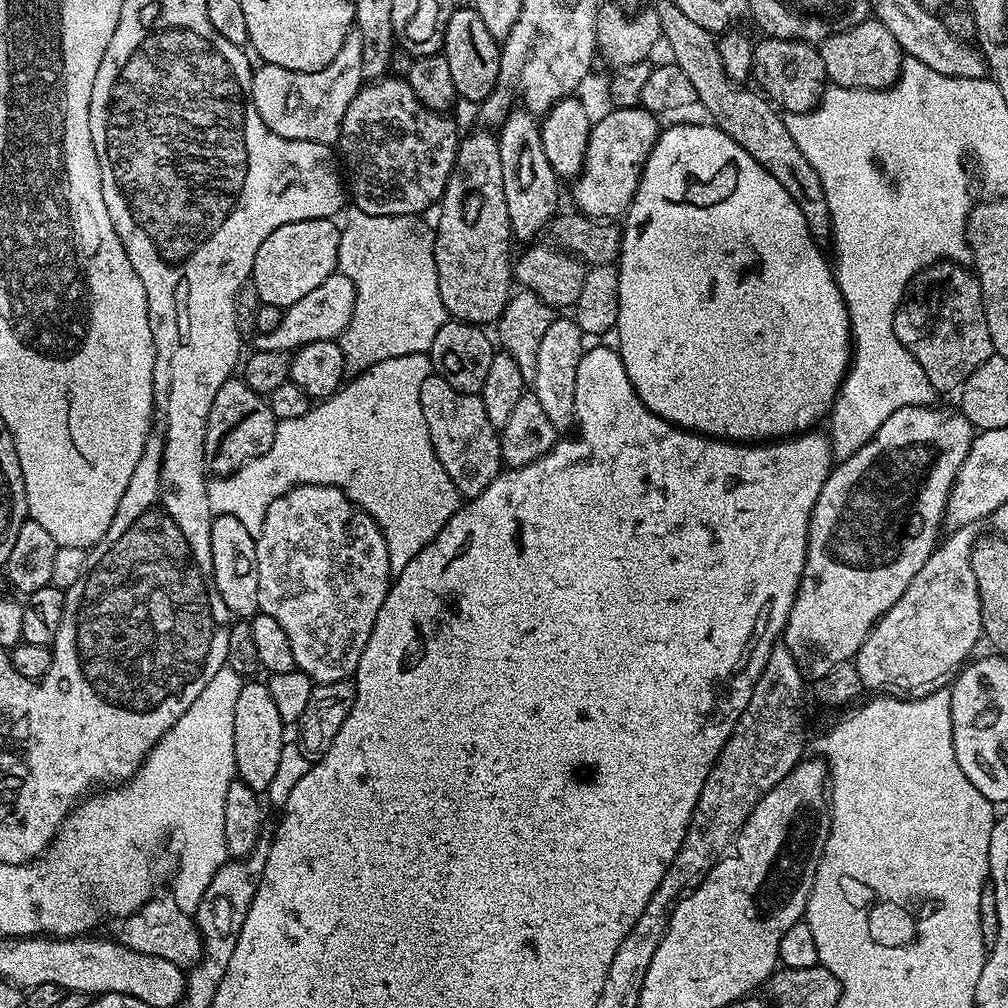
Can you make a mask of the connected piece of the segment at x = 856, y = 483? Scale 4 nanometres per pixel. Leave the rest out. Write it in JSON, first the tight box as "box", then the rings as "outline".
{"box":[782,406,974,677],"outline":[[[906,406],[896,410],[850,458],[839,461],[826,478],[808,527],[806,566],[790,610],[782,641],[809,677],[830,674],[834,666],[852,660],[866,642],[880,616],[902,598],[906,586],[926,566],[926,558],[942,536],[948,495],[972,445],[974,429],[959,411],[943,412],[937,406]]]}

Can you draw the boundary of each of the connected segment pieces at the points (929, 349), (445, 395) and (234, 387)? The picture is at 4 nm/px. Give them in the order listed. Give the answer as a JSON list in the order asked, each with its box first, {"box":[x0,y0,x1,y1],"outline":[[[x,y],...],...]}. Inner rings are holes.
[{"box":[894,262,994,394],"outline":[[[941,262],[924,268],[908,284],[908,291],[894,314],[898,342],[910,350],[930,386],[940,394],[955,393],[986,358],[994,355],[986,326],[982,286],[975,274],[964,267],[960,262]]]},{"box":[422,375,500,498],"outline":[[[430,375],[422,382],[422,415],[426,418],[426,430],[430,430],[430,442],[442,470],[450,474],[450,482],[460,491],[461,497],[471,498],[482,494],[490,482],[500,475],[500,434],[486,418],[486,406],[474,392],[459,392],[438,375]]]},{"box":[204,378,278,477],"outline":[[[242,378],[222,382],[218,394],[214,394],[214,406],[206,422],[204,439],[204,467],[213,477],[228,476],[242,466],[262,458],[274,446],[274,434],[278,421],[271,403],[260,396]]]}]

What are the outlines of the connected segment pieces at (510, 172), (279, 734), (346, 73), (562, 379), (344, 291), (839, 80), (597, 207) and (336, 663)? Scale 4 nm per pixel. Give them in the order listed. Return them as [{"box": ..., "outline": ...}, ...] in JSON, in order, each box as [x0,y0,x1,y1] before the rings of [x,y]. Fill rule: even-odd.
[{"box":[498,110,561,242],"outline":[[[516,110],[498,128],[498,139],[502,162],[502,183],[505,187],[507,213],[512,235],[518,241],[532,242],[537,239],[539,232],[543,233],[552,222],[552,217],[557,215],[560,204],[561,177],[550,166],[546,159],[546,150],[542,150],[542,138],[537,117],[527,110]]]},{"box":[234,682,286,794],"outline":[[[246,682],[238,694],[238,702],[234,702],[234,762],[236,763],[236,774],[250,790],[258,794],[264,791],[276,780],[276,775],[280,772],[280,763],[284,760],[284,731],[286,725],[284,719],[278,714],[274,707],[274,698],[270,698],[267,683],[252,684],[256,682]]]},{"box":[252,30,364,145],"outline":[[[355,30],[348,33],[338,54],[317,72],[291,72],[282,66],[261,63],[252,74],[252,101],[266,126],[274,134],[291,140],[335,145],[340,139],[346,106],[364,87],[362,38]]]},{"box":[530,319,586,430],"outline":[[[553,319],[550,330],[546,330],[542,342],[538,345],[538,370],[530,381],[538,402],[542,402],[542,410],[546,410],[546,418],[550,418],[557,430],[571,429],[576,418],[574,406],[574,378],[578,370],[578,362],[586,351],[586,334],[576,325],[575,319]]]},{"box":[254,272,356,353],"outline":[[[335,272],[322,282],[322,286],[310,290],[301,301],[294,302],[286,308],[274,330],[257,333],[254,338],[255,349],[289,353],[310,342],[336,340],[349,325],[355,301],[356,291],[353,283],[345,275]]]},{"box":[818,18,906,88],"outline":[[[875,18],[820,41],[818,47],[825,77],[837,88],[891,88],[906,59],[894,34]]]},{"box":[572,108,662,218],"outline":[[[617,108],[597,119],[592,125],[590,142],[586,146],[584,170],[575,177],[572,196],[581,213],[589,218],[620,218],[628,211],[638,190],[642,170],[662,131],[657,117],[645,108]]]},{"box":[256,484,394,684],"outline":[[[300,484],[286,494],[274,498],[274,502],[270,502],[270,510],[266,510],[262,530],[256,537],[256,553],[260,611],[270,614],[270,618],[274,618],[274,622],[278,622],[282,630],[286,630],[286,638],[290,638],[290,650],[294,650],[296,668],[305,672],[316,684],[329,684],[355,677],[358,658],[362,658],[362,650],[366,650],[366,642],[370,642],[370,630],[374,630],[374,618],[378,618],[378,610],[382,610],[382,602],[386,602],[386,594],[394,579],[394,573],[390,570],[390,554],[386,550],[386,538],[377,526],[376,520],[357,508],[342,489],[335,488],[332,484]]]}]

